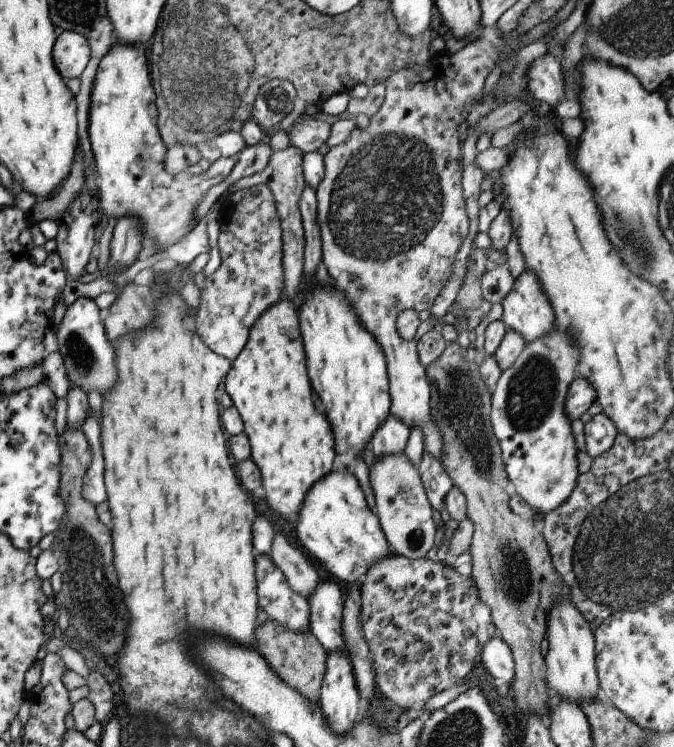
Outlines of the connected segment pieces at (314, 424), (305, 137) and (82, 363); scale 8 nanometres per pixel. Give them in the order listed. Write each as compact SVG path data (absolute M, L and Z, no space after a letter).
M284 298L258 318L246 347L238 359L232 361L231 370L224 380L226 393L244 420L244 432L252 446L252 460L262 472L262 495L270 509L284 518L301 512L308 492L316 485L316 480L322 481L332 472L334 462L334 438L328 420L314 408L304 350L297 303Z
M316 116L298 122L292 131L288 131L290 145L298 148L303 154L318 151L330 137L332 123L319 120Z
M87 297L78 298L67 308L64 320L55 332L58 351L64 358L69 385L79 387L88 395L93 390L98 391L102 396L108 395L118 378L114 366L117 355L114 344L106 337L105 324L100 319L100 309L95 304L95 300Z

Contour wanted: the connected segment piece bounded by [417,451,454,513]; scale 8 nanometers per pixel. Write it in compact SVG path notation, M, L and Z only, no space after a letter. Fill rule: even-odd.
M425 451L417 470L419 471L422 487L426 492L431 508L441 513L446 508L445 497L454 487L453 481L445 472L443 464Z

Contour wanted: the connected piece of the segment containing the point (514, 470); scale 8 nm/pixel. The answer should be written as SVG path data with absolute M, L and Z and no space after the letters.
M555 328L546 337L527 344L516 362L501 372L500 379L490 394L492 431L500 446L507 478L516 487L517 496L536 513L536 519L544 518L566 503L577 484L578 450L572 435L572 421L568 421L564 411L564 402L571 383L578 378L578 364L577 347L573 344L573 339Z

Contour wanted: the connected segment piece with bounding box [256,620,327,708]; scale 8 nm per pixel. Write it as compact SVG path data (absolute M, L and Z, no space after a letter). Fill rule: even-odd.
M270 620L264 625L257 624L258 652L267 661L271 670L290 688L296 690L306 701L320 708L320 694L322 682L327 670L327 651L320 645L320 642L313 636L312 632L294 633L284 629L281 625Z

